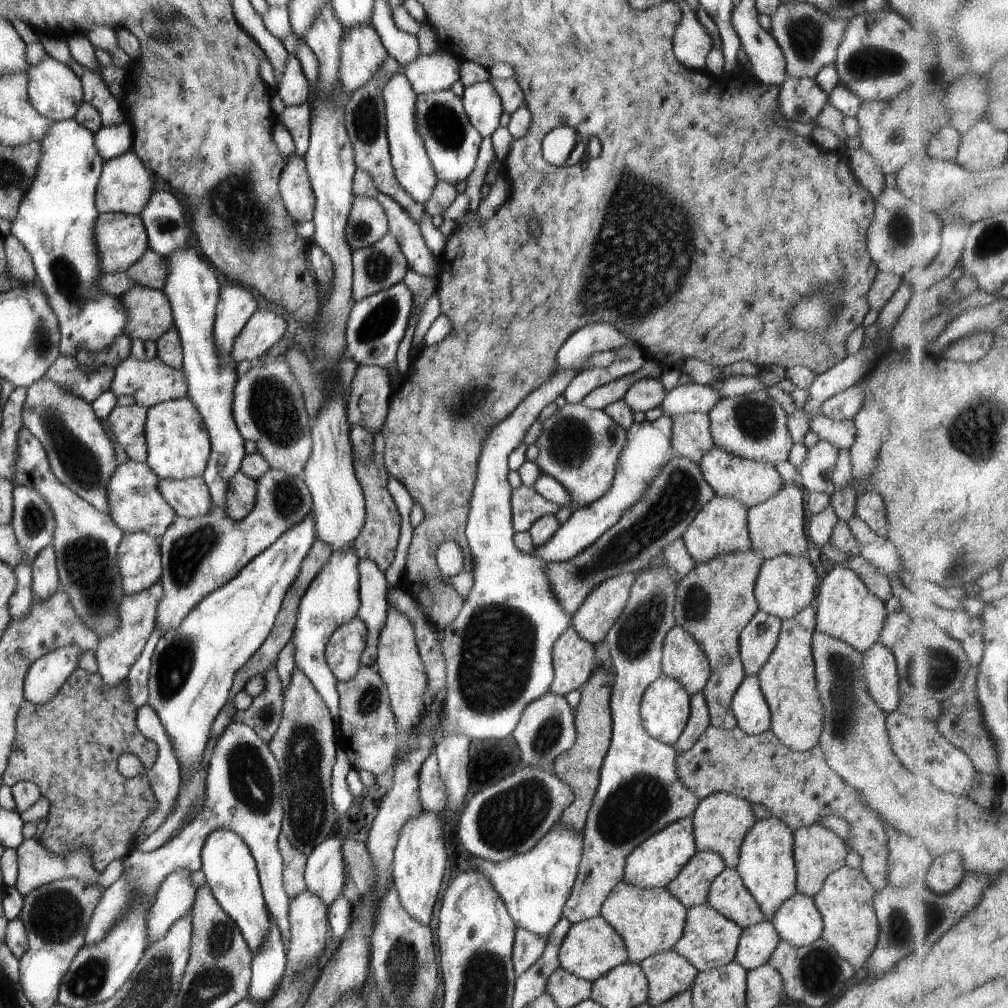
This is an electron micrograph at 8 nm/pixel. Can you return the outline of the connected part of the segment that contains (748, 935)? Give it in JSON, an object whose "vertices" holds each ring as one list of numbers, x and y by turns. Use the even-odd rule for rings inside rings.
{"vertices":[[771,922,750,926,743,930,735,953,735,962,747,972,769,963,774,950,781,942]]}

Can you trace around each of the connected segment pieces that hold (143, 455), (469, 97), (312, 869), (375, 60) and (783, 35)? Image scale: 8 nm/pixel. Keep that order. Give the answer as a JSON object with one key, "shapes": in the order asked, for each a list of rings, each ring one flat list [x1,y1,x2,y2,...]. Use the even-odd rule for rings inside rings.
{"shapes":[[[134,404,116,406,108,416,110,436,120,443,128,457,135,462,147,460,147,447,144,426,148,416,148,406]],[[490,81,466,86,461,102,470,124,483,138,491,136,500,126,504,110,500,96]],[[334,834,307,857,304,880,306,890,316,894,326,908,330,908,336,898,343,893,345,885,345,862,340,852,340,840]],[[372,26,345,32,339,54,338,81,348,94,369,82,388,58,386,48]],[[784,2,772,14,769,34,776,40,786,58,787,77,815,79,822,68,835,65,838,46,844,38,849,21,832,18,808,2]]]}

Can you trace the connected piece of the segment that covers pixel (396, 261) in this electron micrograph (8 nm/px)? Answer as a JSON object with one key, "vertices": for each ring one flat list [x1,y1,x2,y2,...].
{"vertices":[[390,233,374,246,354,251,352,261,355,302,403,282,409,268,399,243]]}

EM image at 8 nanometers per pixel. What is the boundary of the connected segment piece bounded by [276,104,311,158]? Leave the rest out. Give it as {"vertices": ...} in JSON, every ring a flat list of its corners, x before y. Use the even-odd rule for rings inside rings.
{"vertices":[[307,104,296,106,296,108,286,107,282,112,276,115,277,121,280,122,290,132,294,138,296,152,294,155,305,158,310,145,311,123,310,108]]}

